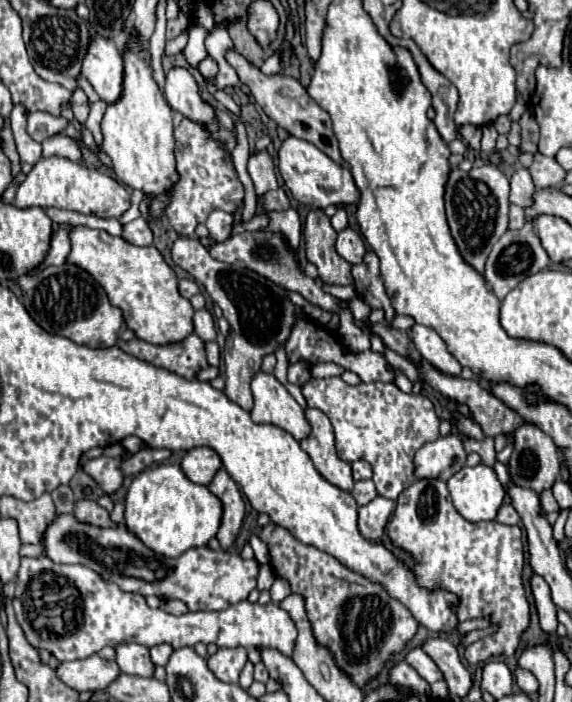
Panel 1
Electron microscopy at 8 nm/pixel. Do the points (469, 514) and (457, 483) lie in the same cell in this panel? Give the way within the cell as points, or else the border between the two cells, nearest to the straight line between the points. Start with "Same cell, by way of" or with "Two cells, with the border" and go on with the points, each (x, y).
Same cell, by way of (473, 510)

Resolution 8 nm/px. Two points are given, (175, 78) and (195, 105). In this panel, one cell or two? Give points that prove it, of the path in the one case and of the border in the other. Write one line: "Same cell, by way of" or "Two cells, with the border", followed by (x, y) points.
Same cell, by way of (195, 104)

